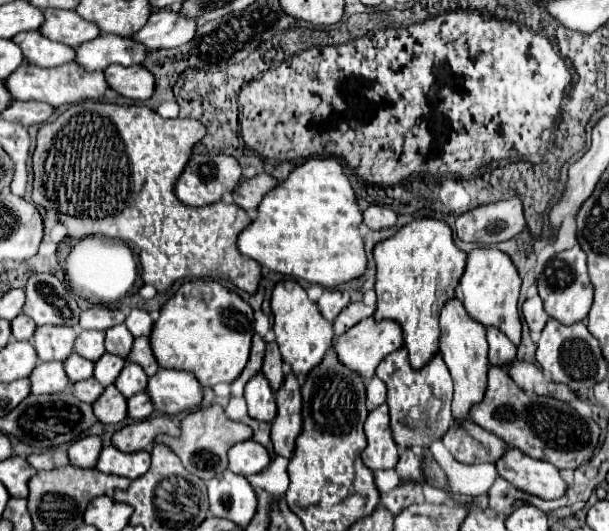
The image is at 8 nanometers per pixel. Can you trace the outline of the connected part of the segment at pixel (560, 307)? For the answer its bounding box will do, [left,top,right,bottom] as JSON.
[537,246,593,324]

